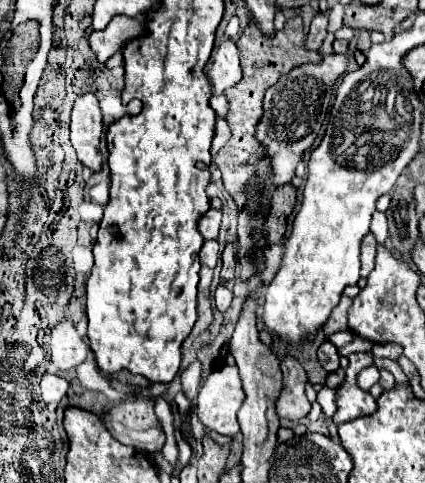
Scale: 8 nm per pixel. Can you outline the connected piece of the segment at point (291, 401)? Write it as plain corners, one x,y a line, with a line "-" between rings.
292,354
284,356
282,374
284,374
284,388
276,402
276,412
280,418
300,422
308,416
308,412
312,408
312,404
308,402
308,398
304,394
308,376
306,376
302,364

